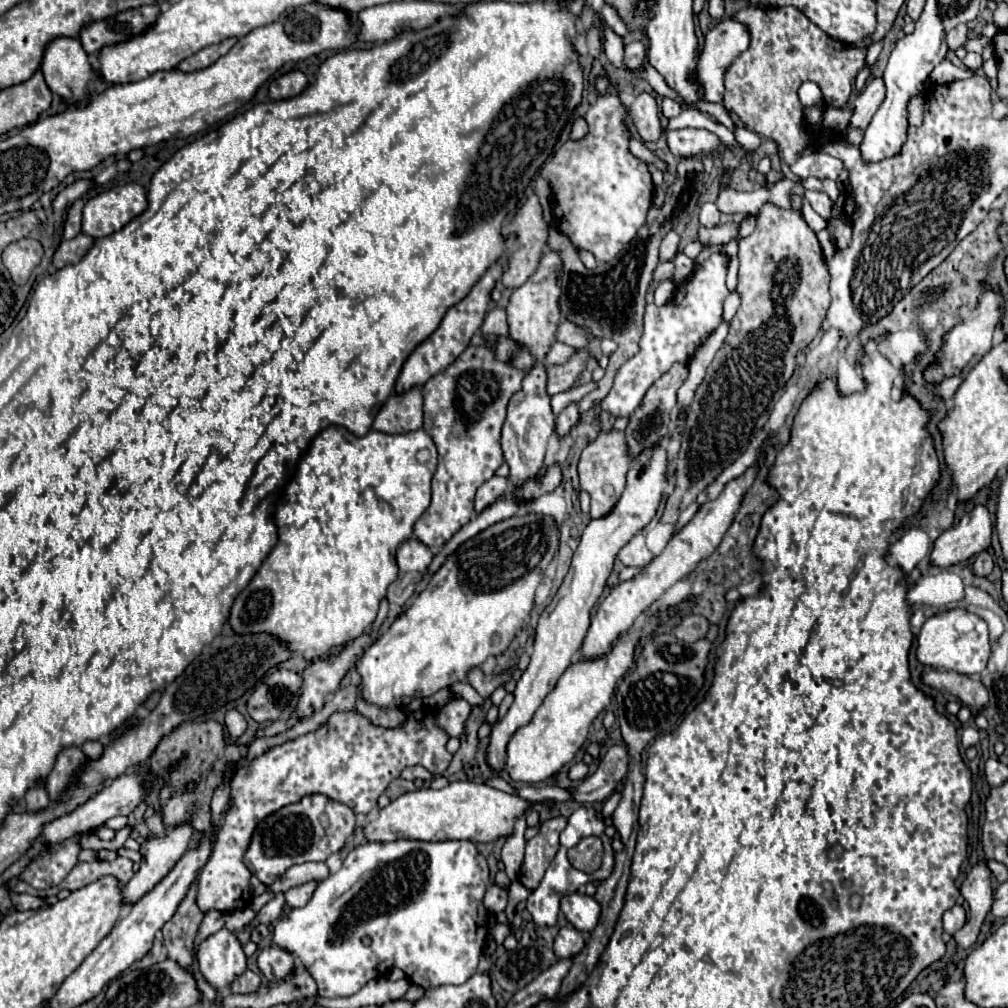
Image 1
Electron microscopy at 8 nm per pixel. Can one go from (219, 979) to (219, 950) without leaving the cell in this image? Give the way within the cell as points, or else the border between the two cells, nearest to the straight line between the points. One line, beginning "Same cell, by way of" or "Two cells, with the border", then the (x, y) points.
Same cell, by way of (218, 964)

